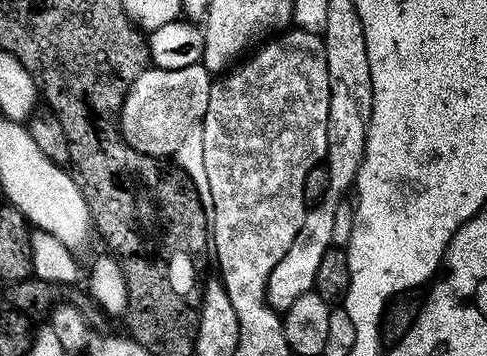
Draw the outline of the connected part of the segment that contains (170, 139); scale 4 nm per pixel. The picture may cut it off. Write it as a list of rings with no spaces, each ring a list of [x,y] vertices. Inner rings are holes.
[[[201,62],[183,66],[179,70],[146,67],[140,72],[125,94],[119,113],[121,136],[135,150],[158,158],[172,157],[179,150],[183,138],[200,125],[207,110],[211,73]]]

